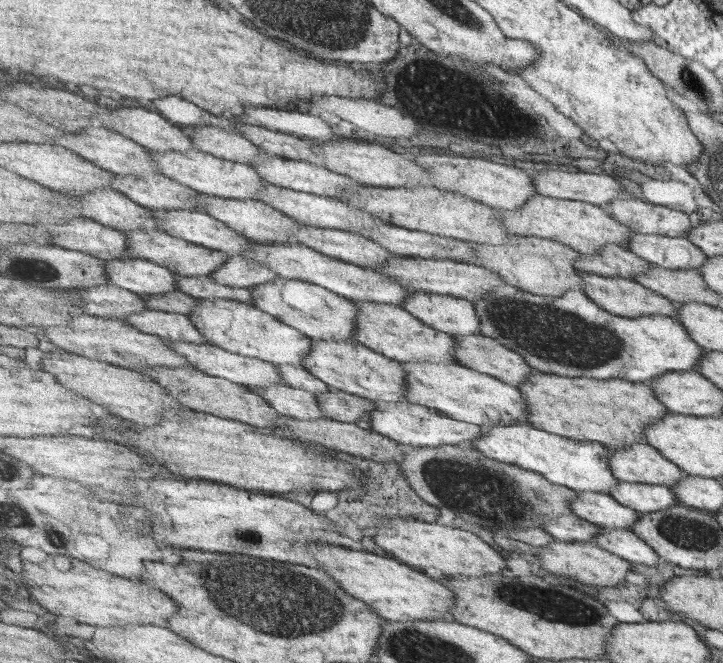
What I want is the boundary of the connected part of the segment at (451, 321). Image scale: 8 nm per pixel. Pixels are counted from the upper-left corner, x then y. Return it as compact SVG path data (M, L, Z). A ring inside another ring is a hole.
M415 291L402 306L430 327L444 333L482 334L482 318L479 318L474 301L469 299Z

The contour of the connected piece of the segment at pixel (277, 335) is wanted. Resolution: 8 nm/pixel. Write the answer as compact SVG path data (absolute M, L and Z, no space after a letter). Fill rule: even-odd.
M205 298L189 316L211 344L274 365L303 365L304 358L314 350L314 339L310 336L250 303L229 298Z

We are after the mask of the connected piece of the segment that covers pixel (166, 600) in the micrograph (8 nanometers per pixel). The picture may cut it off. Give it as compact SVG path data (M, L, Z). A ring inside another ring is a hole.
M51 554L46 558L45 564L31 564L25 566L25 582L35 580L37 586L29 588L33 596L37 596L39 604L47 610L77 618L85 624L95 626L115 626L117 622L129 622L133 624L159 624L159 626L170 628L167 620L171 620L180 609L179 603L169 598L165 592L155 590L143 582L133 582L127 578L121 578L117 574L97 570L83 560L77 558L63 558L57 554Z

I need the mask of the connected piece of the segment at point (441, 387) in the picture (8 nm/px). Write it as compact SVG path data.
M403 362L407 372L406 400L433 408L449 418L458 419L485 428L513 426L529 419L529 402L515 386L494 376L482 374L463 364L435 362Z

